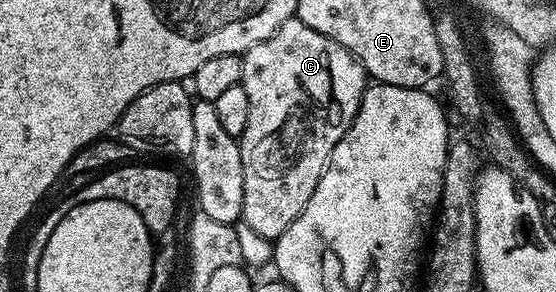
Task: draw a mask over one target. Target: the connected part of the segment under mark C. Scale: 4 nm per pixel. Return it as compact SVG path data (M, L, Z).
M295 16L284 24L280 24L280 28L276 28L276 32L272 36L268 36L268 40L260 40L242 55L240 85L244 88L244 92L248 92L248 128L244 128L240 139L240 156L244 160L244 202L241 221L246 222L248 228L252 228L252 232L260 232L260 236L277 240L290 227L292 220L296 220L296 216L300 216L300 212L304 212L304 204L308 204L308 200L312 200L312 192L316 192L316 184L320 184L322 174L326 171L336 144L340 144L340 140L348 132L348 128L360 108L362 93L366 91L368 85L368 75L365 68L358 63L357 58L340 44L336 44L336 40L316 32L316 28L308 28L308 24L304 24Z

